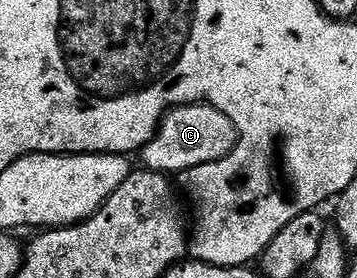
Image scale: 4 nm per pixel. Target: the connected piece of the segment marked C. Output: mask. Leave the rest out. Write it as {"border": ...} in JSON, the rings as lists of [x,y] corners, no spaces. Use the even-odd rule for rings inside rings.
{"border":[[[184,104],[182,108],[170,108],[157,127],[157,133],[147,142],[147,146],[141,149],[140,159],[145,159],[144,167],[150,172],[163,172],[166,174],[180,174],[192,167],[201,166],[203,163],[215,162],[223,158],[237,145],[237,131],[227,118],[219,110],[215,110],[209,104]]]}

